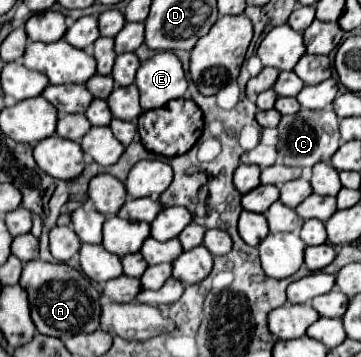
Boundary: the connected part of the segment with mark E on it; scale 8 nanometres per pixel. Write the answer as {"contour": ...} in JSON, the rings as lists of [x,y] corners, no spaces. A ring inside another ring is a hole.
{"contour":[[[158,52],[142,62],[136,74],[136,86],[140,88],[142,110],[154,110],[182,98],[188,90],[188,80],[174,52]]]}

